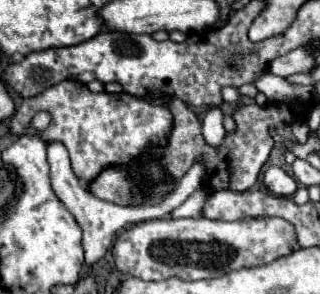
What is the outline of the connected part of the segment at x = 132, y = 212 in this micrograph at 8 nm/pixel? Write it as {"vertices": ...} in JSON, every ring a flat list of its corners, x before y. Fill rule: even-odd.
{"vertices":[[49,141,47,143,47,161,49,161,49,167,51,167,49,175,51,175,51,187,53,187,55,195,67,207,67,211,75,217,77,225,83,231,83,249,85,249,85,261,87,261,87,265,93,265,99,257,105,255,105,251,113,245,113,239,115,239,117,231,121,231,125,225,139,223,139,221,149,221,149,219,161,219,163,215,171,213,175,207,179,207,189,195,193,195,201,187,203,175,205,175,205,169,201,167,201,163,195,163,187,171,185,179,181,179,181,183,175,187,175,191,171,191,169,195,165,195,157,203,145,203,141,207,121,207,121,205,107,203,107,201,101,201,101,199,89,195,87,187,73,173,71,163,69,163,69,153,67,153,67,149,65,149,63,143,59,143,59,141]]}

